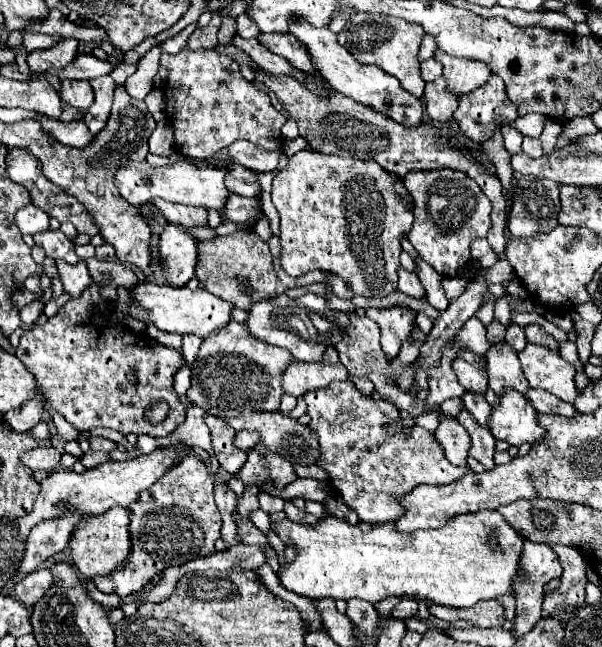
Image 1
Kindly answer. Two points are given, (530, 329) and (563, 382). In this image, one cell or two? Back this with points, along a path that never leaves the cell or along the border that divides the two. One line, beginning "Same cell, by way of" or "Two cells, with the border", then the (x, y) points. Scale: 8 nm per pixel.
Two cells, with the border (528, 343), (534, 343), (546, 347), (551, 351), (559, 351)

